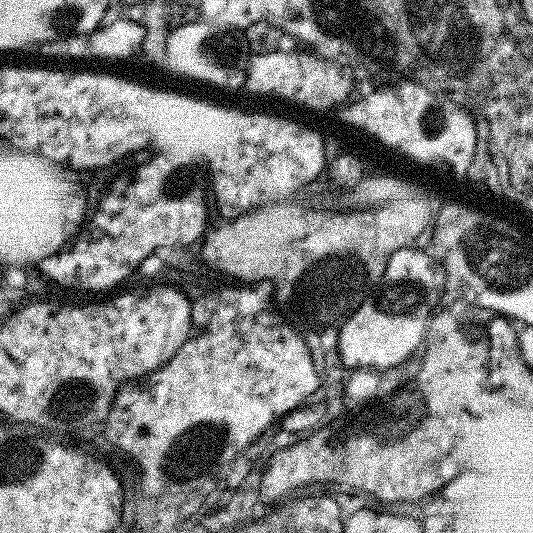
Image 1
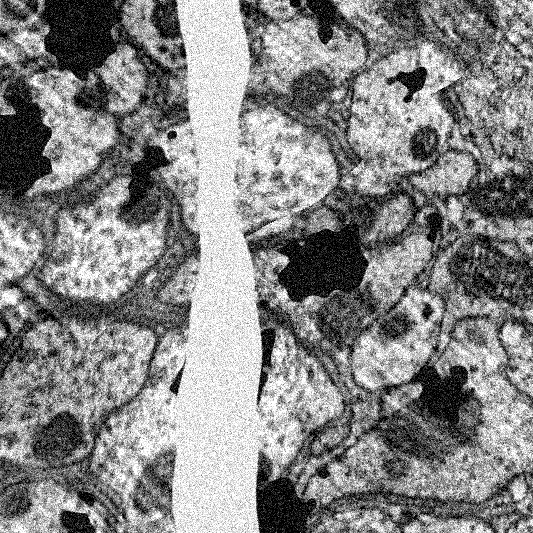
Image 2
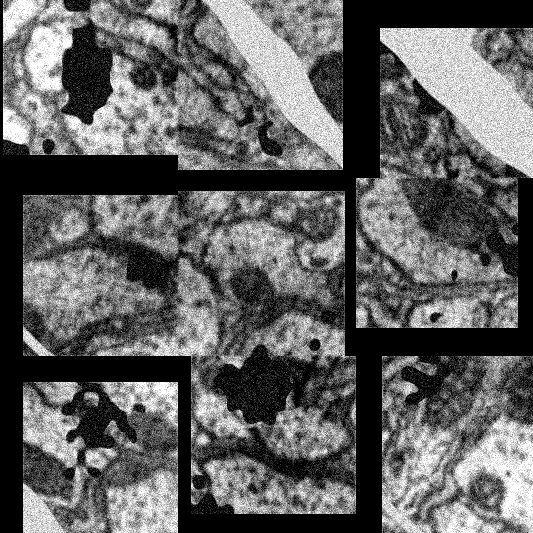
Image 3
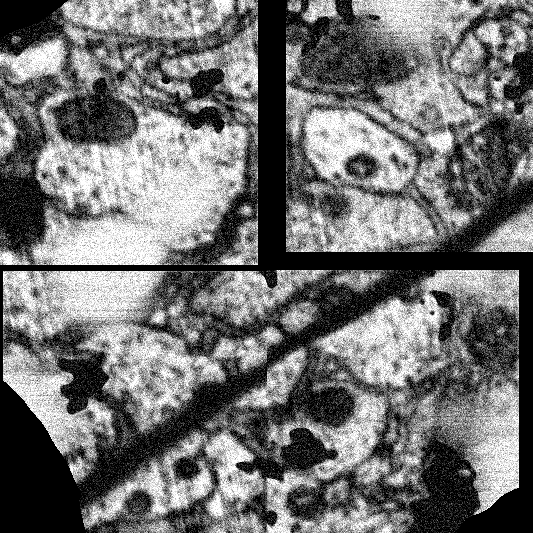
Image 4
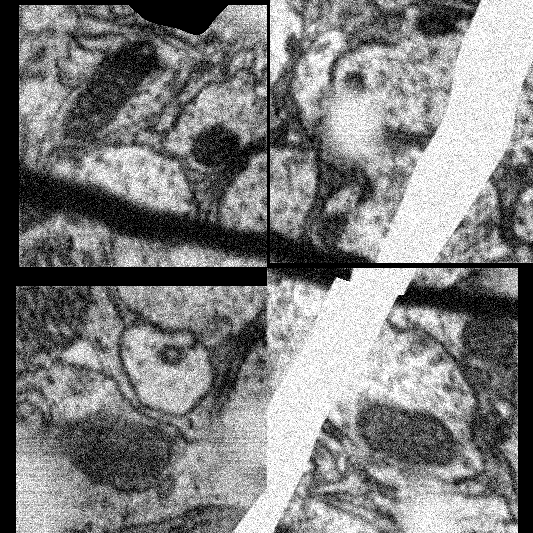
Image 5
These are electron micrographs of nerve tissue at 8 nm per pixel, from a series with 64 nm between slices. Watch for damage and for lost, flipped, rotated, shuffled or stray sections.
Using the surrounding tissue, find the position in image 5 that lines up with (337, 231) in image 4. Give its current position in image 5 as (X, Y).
(205, 291)

